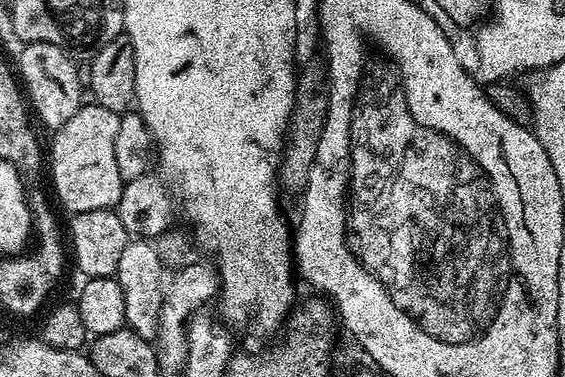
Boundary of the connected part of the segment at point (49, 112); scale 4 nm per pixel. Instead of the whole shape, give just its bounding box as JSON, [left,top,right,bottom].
[17,41,85,130]

